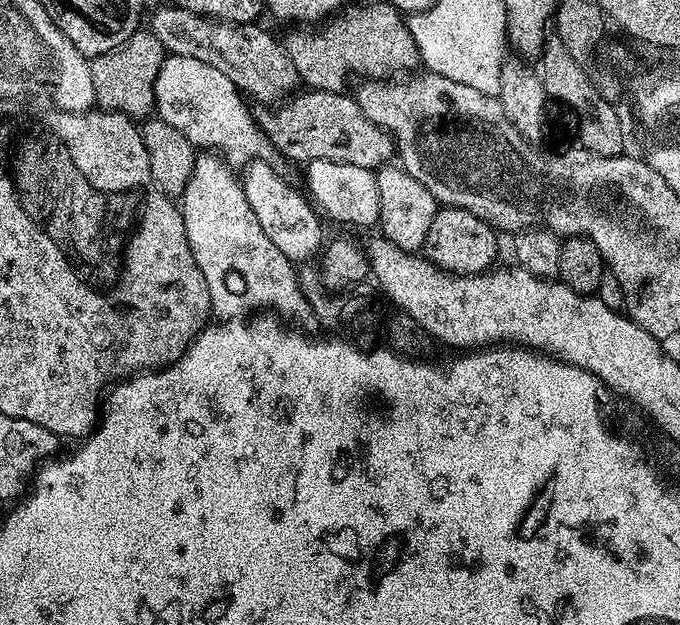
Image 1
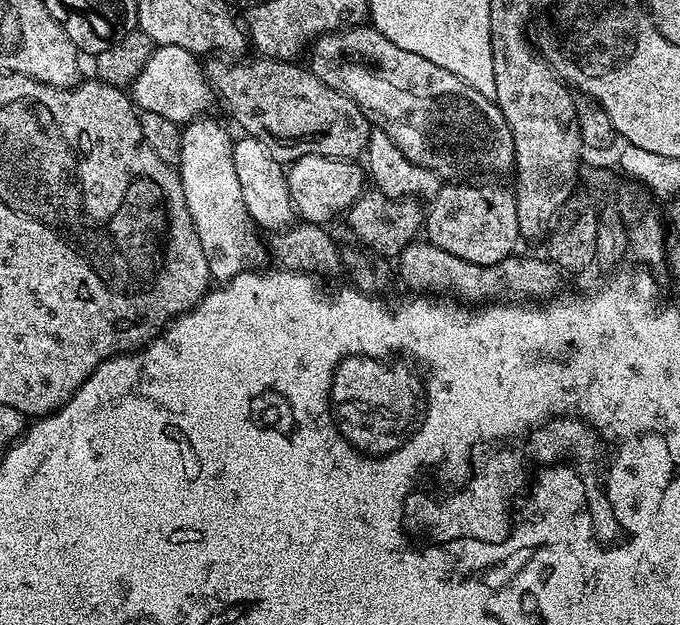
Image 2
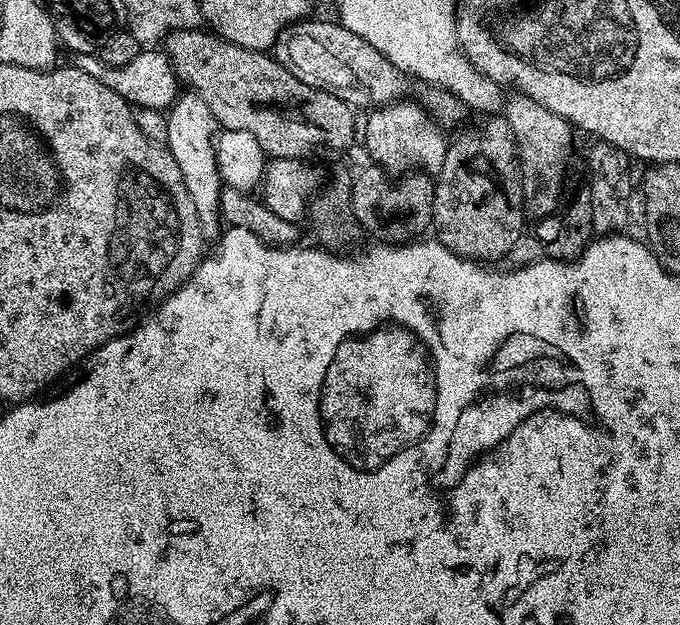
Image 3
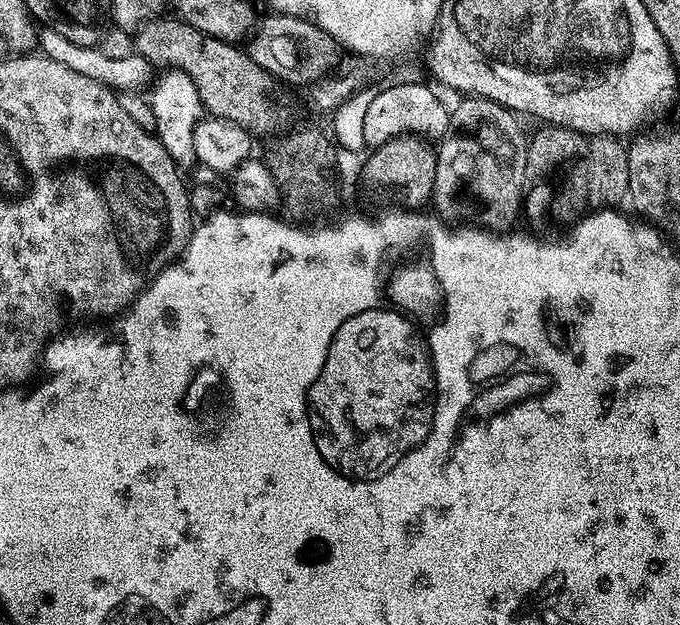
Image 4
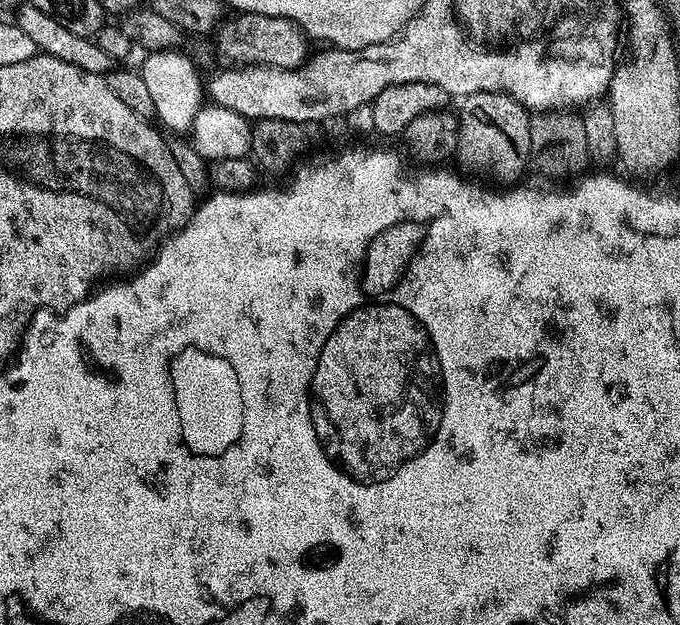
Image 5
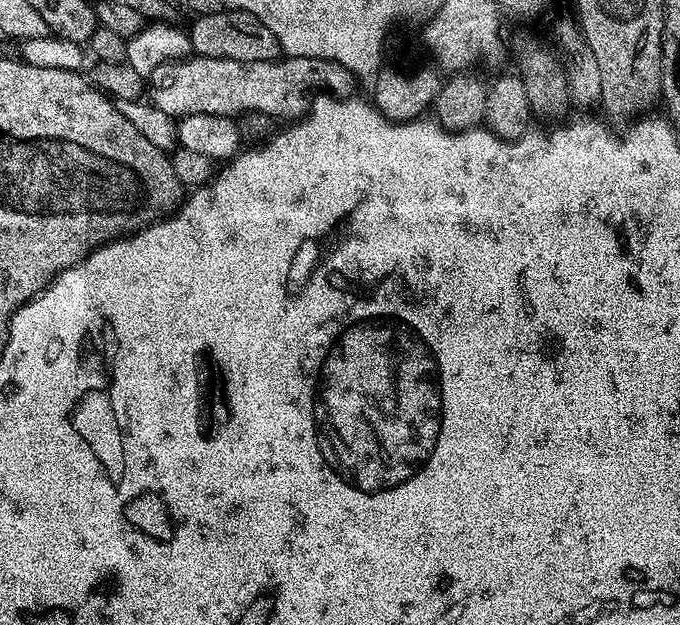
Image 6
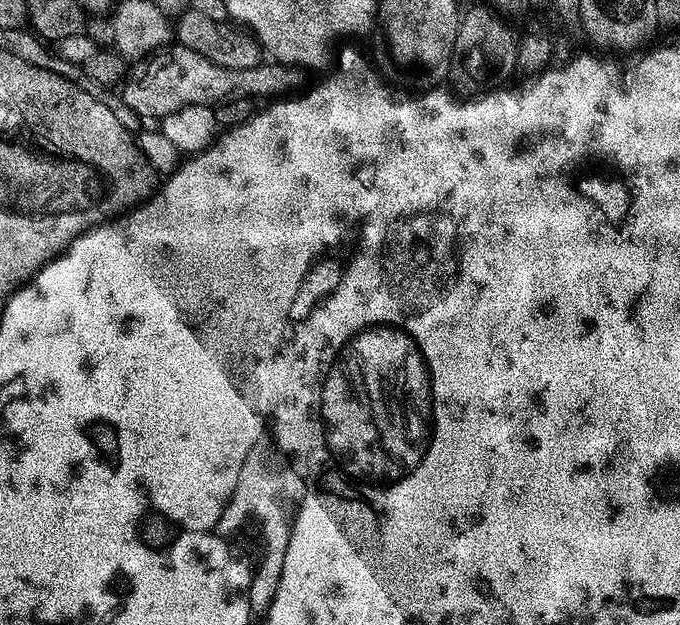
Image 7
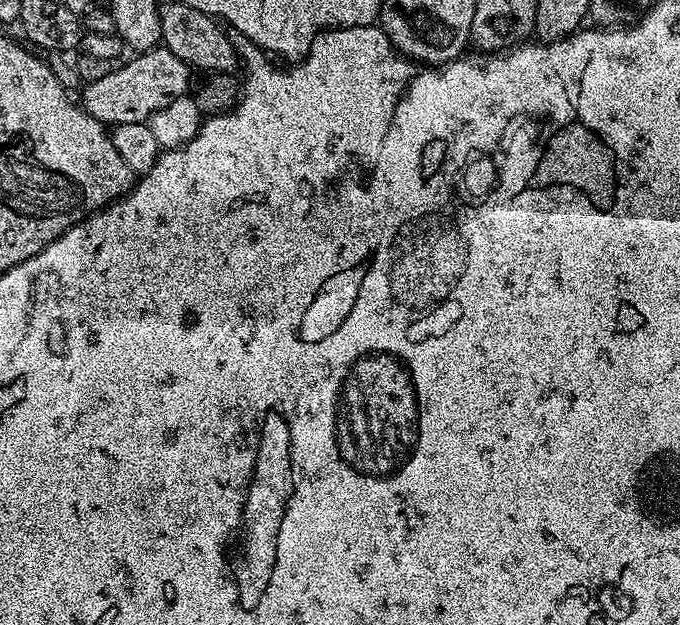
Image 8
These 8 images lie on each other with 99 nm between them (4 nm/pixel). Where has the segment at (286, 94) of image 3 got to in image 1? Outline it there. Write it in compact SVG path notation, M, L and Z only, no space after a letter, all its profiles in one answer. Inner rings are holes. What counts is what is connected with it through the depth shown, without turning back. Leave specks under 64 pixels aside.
M320 89L304 90L295 96L278 107L261 109L262 112L256 116L268 143L279 155L281 153L301 164L310 161L341 162L372 171L393 159L395 144L391 136L362 114L355 97Z

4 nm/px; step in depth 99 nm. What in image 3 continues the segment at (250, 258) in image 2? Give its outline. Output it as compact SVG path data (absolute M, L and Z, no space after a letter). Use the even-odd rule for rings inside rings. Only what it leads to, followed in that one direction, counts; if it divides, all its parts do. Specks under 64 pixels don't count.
M192 90L177 95L176 103L167 109L168 118L168 152L178 162L178 170L182 170L182 182L186 182L186 190L190 194L190 202L194 202L194 210L200 219L200 228L205 237L216 238L222 232L220 217L220 195L222 181L216 165L216 142L218 125L214 114L210 112L202 98Z

